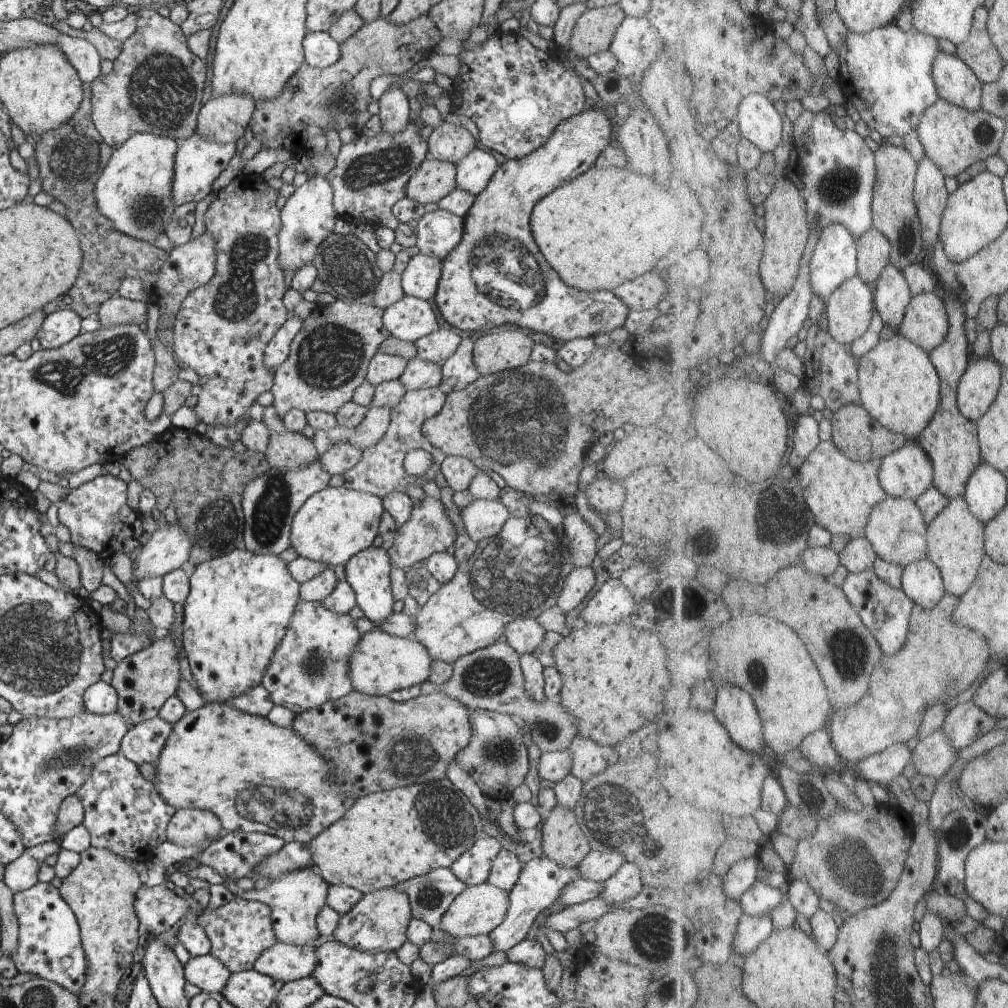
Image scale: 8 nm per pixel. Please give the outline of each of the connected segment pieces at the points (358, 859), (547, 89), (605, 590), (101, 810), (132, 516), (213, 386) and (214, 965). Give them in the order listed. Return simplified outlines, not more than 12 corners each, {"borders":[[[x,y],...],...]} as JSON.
{"borders":[[[448,778],[360,797],[309,842],[360,892],[449,866],[482,836]],[[520,33],[456,56],[452,113],[507,159],[584,110],[582,78]],[[620,580],[592,596],[580,624],[629,621],[635,601]],[[122,752],[75,794],[91,846],[154,858],[177,811]],[[100,475],[60,502],[74,545],[101,558],[141,546],[127,483]],[[239,176],[204,214],[214,276],[175,314],[194,409],[234,426],[287,318],[279,191]],[[211,954],[191,956],[186,981],[221,993],[231,975]]]}

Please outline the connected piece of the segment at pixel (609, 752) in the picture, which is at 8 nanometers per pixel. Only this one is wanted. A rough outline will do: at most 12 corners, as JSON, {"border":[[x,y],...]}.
{"border":[[580,735],[568,752],[582,783],[619,761],[614,747]]}

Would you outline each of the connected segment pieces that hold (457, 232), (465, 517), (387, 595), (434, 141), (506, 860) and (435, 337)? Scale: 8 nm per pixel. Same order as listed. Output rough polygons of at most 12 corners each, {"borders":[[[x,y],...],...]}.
{"borders":[[[438,209],[414,230],[421,254],[444,261],[463,219]],[[476,499],[460,512],[478,544],[511,517],[500,499]],[[373,544],[345,565],[375,628],[392,613],[392,562]],[[445,121],[430,134],[433,159],[456,165],[474,150],[466,128]],[[514,848],[492,860],[488,882],[512,891],[521,864]],[[440,328],[416,340],[417,356],[442,365],[462,333]]]}

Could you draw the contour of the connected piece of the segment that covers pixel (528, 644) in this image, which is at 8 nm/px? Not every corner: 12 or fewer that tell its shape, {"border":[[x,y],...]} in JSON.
{"border":[[516,618],[504,632],[518,652],[534,653],[546,630],[534,618]]}

